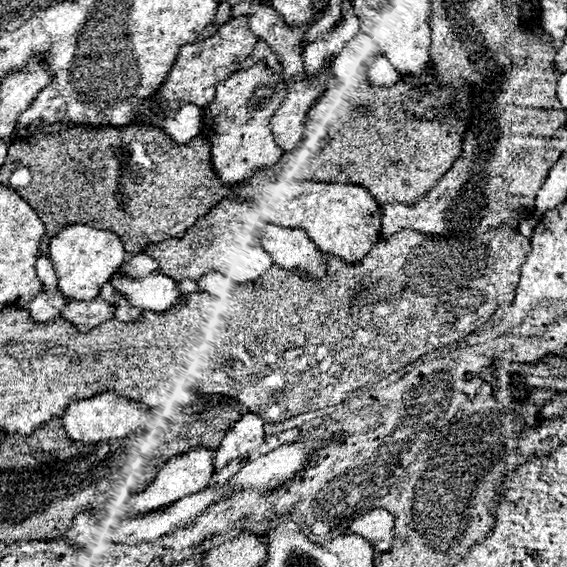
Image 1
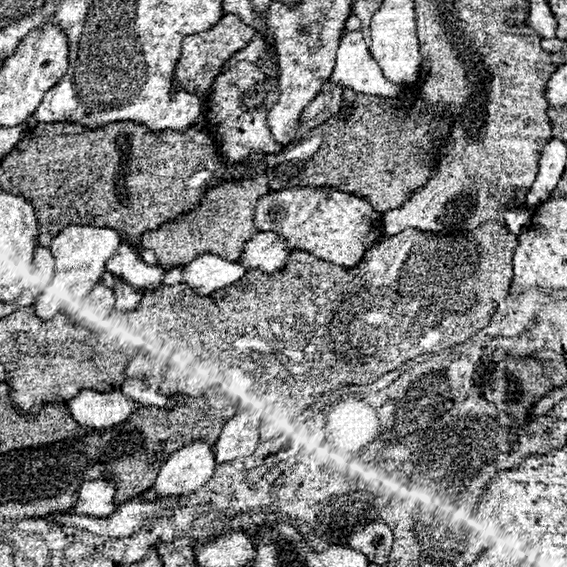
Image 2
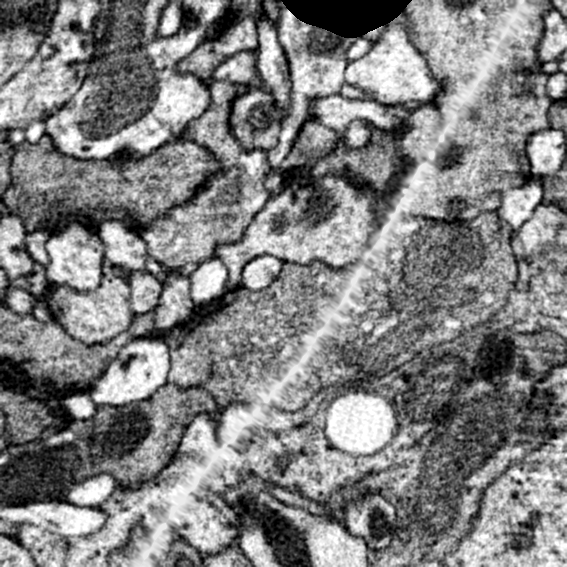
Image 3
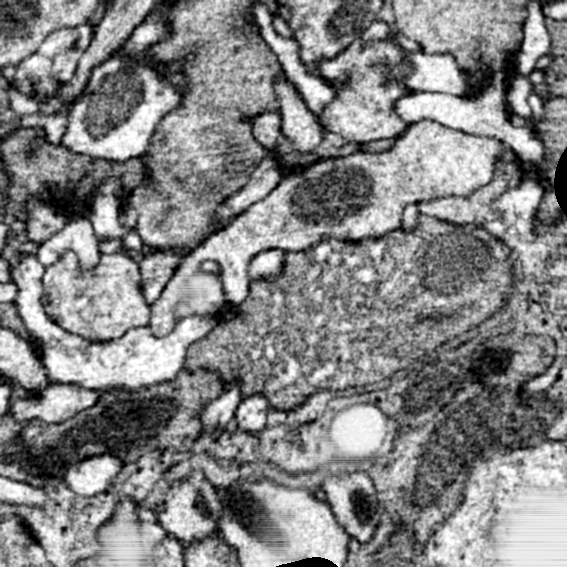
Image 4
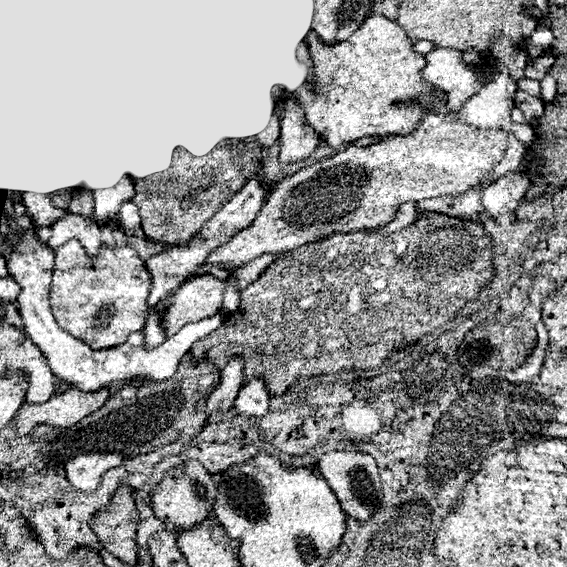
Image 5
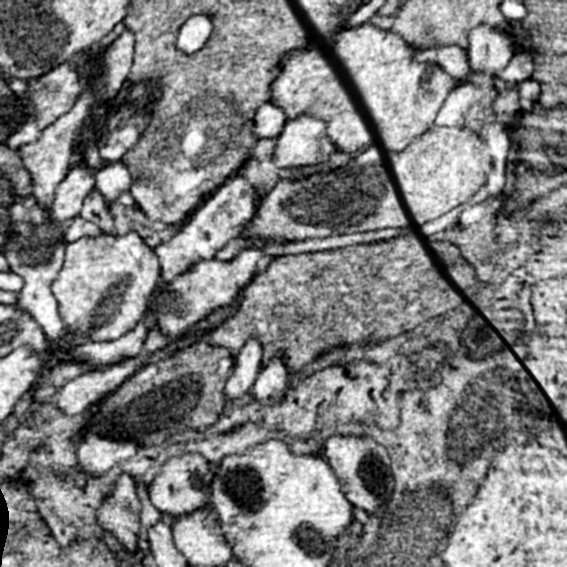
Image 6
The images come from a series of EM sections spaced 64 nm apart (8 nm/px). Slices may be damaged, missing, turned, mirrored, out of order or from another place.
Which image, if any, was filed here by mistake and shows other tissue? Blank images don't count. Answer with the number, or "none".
none

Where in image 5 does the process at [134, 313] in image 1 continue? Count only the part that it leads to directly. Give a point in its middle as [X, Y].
[173, 268]

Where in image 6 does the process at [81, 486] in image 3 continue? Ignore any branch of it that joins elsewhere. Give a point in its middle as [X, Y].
[97, 453]

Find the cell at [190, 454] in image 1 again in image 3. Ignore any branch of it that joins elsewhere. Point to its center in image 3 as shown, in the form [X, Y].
[200, 439]

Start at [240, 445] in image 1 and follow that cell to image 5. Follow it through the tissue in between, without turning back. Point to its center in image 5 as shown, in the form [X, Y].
[253, 400]

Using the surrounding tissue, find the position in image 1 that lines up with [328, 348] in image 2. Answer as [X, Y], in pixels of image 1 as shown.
[346, 344]

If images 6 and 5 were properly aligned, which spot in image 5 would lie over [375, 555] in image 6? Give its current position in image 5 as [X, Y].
[360, 552]

